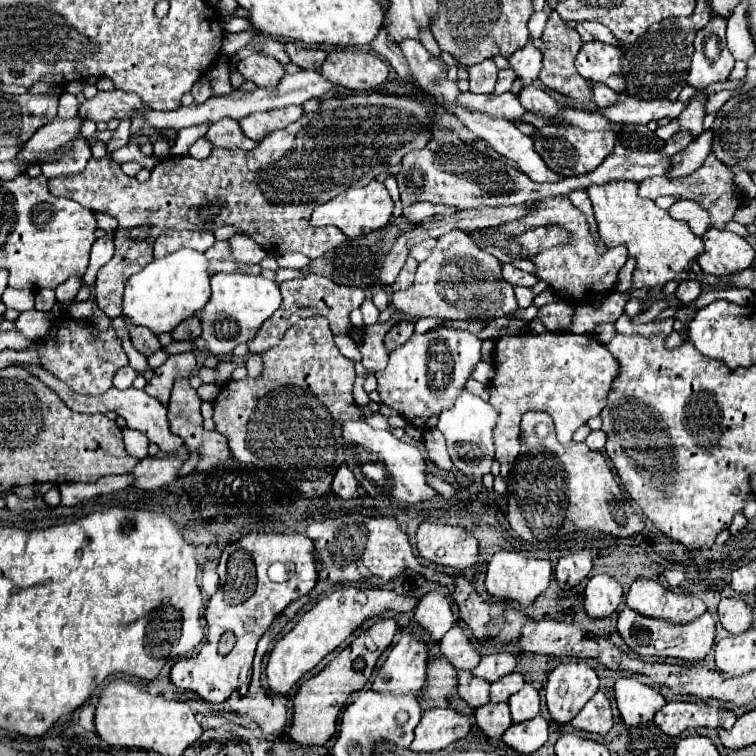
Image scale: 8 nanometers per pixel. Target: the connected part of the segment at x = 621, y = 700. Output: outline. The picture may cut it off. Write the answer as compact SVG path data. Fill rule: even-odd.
M621 676L615 680L615 702L627 726L653 720L653 714L665 704L665 698L653 688L639 682L635 676Z

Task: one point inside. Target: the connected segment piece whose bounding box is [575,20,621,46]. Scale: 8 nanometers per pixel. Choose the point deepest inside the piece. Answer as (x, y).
(589, 30)

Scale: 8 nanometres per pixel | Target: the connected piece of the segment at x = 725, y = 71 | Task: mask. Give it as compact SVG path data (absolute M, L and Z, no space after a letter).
M713 16L709 24L695 36L695 54L691 58L691 70L687 82L693 88L711 86L711 82L725 82L733 70L735 58L725 42L727 18Z

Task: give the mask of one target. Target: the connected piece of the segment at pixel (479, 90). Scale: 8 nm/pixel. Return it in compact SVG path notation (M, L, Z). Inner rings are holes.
M493 60L479 62L475 66L467 68L469 72L469 92L473 94L493 94L495 80L497 80L497 66Z

